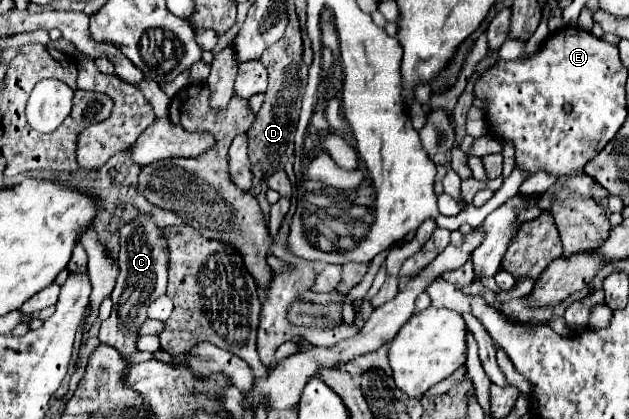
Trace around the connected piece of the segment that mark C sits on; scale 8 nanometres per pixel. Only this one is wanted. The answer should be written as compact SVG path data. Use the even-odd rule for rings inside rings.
M138 217L130 225L120 229L120 257L118 257L118 277L112 299L112 315L100 327L100 343L116 347L122 355L136 353L138 329L146 321L146 309L154 297L166 293L166 271L168 271L168 249L160 229L150 217Z

